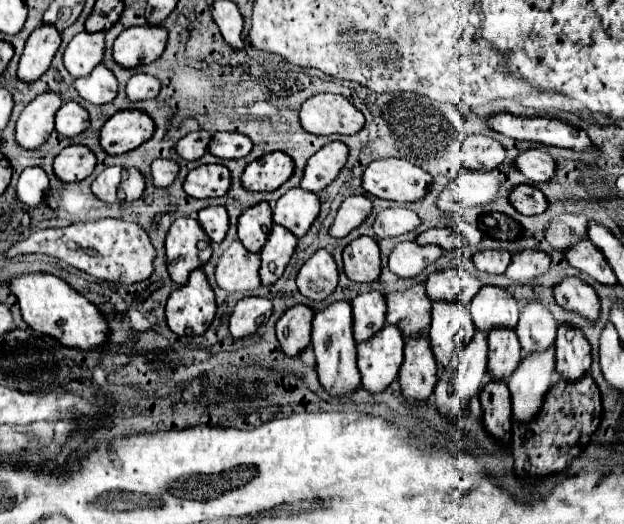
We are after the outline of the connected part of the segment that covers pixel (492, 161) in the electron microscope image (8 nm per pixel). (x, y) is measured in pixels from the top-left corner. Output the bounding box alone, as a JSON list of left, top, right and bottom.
[460,136,504,170]

